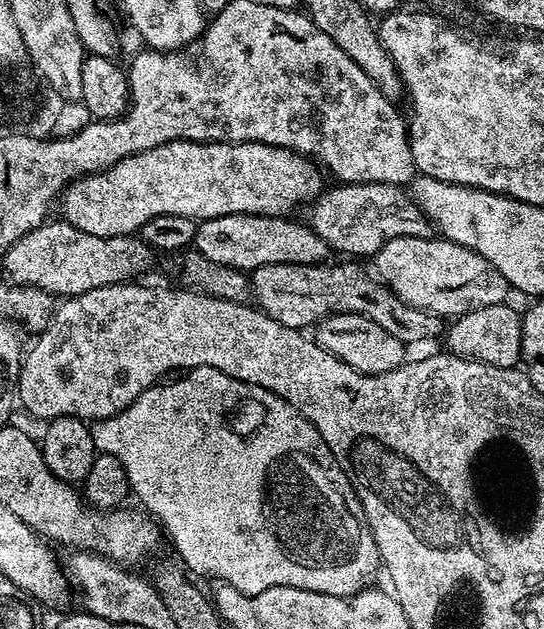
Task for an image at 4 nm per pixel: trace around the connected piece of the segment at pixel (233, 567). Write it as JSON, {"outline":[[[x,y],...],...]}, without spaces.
{"outline":[[[195,366],[184,371],[174,382],[154,384],[143,391],[123,412],[114,418],[103,418],[92,423],[93,443],[98,454],[113,454],[119,464],[123,464],[129,481],[132,497],[138,498],[140,505],[152,517],[156,518],[166,539],[173,541],[177,549],[176,557],[190,575],[202,574],[205,578],[217,578],[218,583],[235,588],[244,594],[267,592],[267,588],[290,586],[319,592],[327,596],[350,598],[370,585],[373,573],[381,566],[379,548],[373,539],[373,533],[359,509],[357,495],[352,482],[341,471],[341,465],[335,461],[327,444],[319,436],[317,429],[299,413],[294,406],[275,396],[267,388],[247,384],[238,378],[227,376],[215,368]]]}

